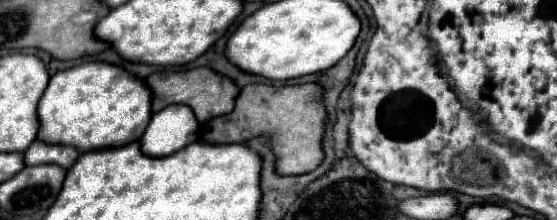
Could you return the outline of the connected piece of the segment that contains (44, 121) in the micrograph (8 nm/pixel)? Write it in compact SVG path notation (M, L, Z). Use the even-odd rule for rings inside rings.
M84 62L74 68L62 70L50 78L46 92L38 102L38 112L40 140L72 144L80 152L98 150L106 146L124 146L128 142L140 140L140 134L144 134L144 130L148 128L148 120L152 118L152 92L138 76L126 72L122 66L108 62Z

